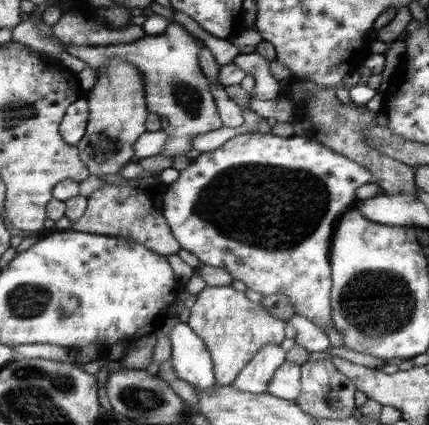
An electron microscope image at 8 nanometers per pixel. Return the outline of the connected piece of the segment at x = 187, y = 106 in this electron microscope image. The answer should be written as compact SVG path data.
M40 20L36 26L46 40L59 45L64 52L83 61L86 63L86 67L90 67L92 70L100 70L100 68L104 68L106 62L110 62L112 58L118 58L118 60L124 60L124 62L136 66L142 72L147 110L169 119L168 128L162 129L168 135L168 140L161 151L162 154L169 155L173 159L178 154L185 155L192 149L190 144L194 137L223 127L213 93L210 91L209 81L207 77L204 77L199 65L203 41L194 38L179 23L169 23L162 35L145 35L142 39L132 43L103 46L75 46L70 43L58 43L58 39L54 37L48 23Z

